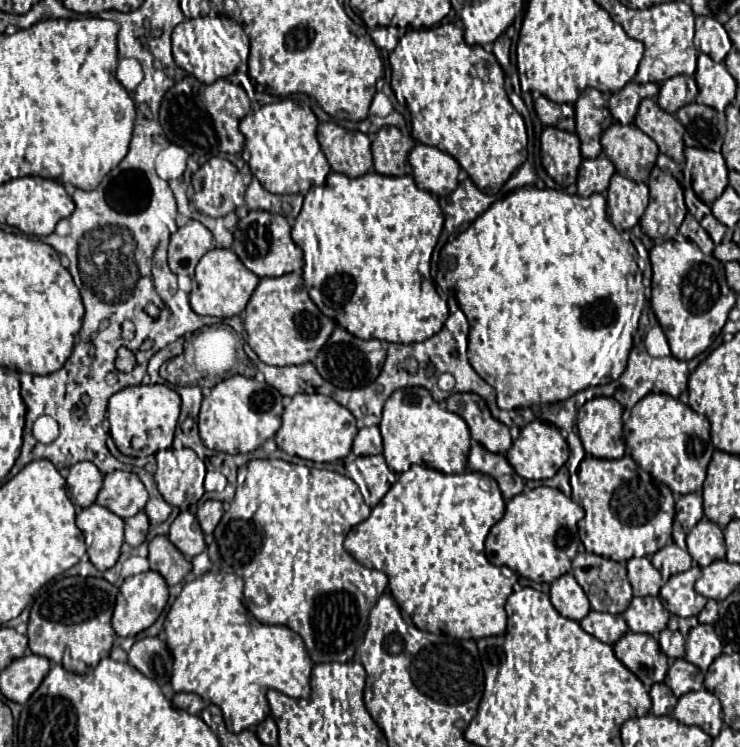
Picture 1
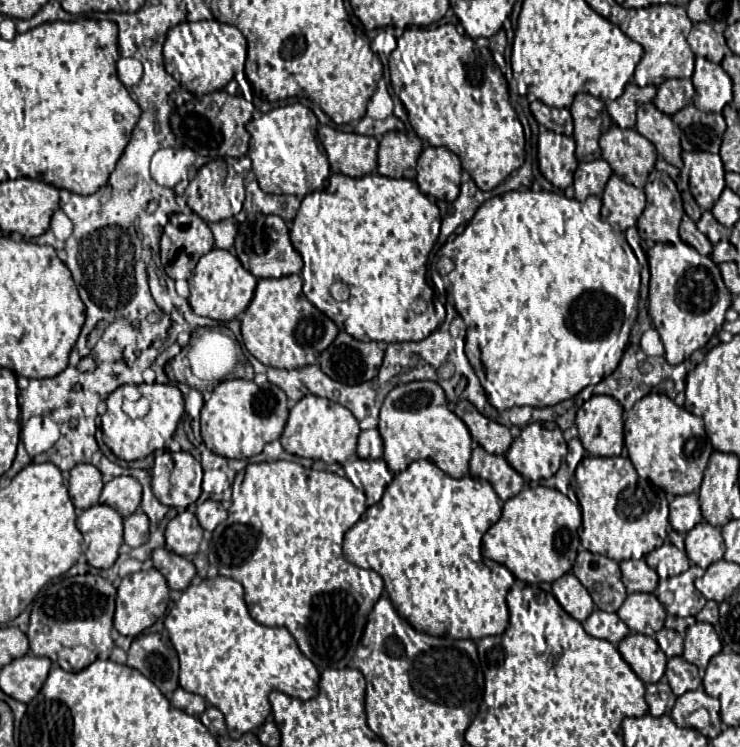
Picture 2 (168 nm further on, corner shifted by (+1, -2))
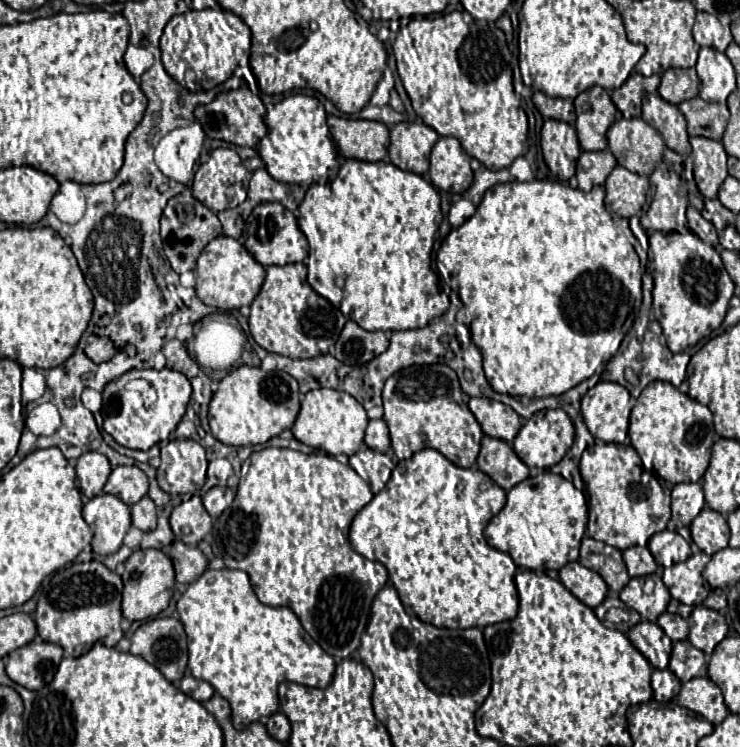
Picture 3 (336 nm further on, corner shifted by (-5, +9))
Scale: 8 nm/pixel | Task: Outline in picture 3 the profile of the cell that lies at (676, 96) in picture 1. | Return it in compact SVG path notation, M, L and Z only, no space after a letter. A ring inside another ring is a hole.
M669 68L661 76L659 96L671 104L681 104L683 100L695 98L699 94L699 78L695 68Z

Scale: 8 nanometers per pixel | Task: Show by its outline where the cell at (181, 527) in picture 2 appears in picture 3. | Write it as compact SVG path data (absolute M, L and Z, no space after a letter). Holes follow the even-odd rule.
M197 494L175 506L169 522L175 538L191 546L199 544L211 532L211 524L213 524L211 516L203 508L203 502Z

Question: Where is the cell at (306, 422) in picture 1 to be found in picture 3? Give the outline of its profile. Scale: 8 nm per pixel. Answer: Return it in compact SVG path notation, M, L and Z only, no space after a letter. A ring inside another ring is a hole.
M317 388L305 394L301 402L301 412L293 424L293 436L317 450L323 450L331 456L339 454L355 454L363 444L363 432L367 428L367 412L365 408L347 392L337 392L329 388Z

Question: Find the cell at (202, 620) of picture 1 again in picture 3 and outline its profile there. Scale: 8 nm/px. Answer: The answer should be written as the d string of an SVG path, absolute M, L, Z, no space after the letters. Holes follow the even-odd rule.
M205 570L187 586L177 602L179 618L189 642L189 670L195 678L207 680L229 704L235 728L247 728L263 716L271 716L279 708L277 688L281 682L297 682L303 686L327 688L335 674L335 660L303 630L291 608L273 608L259 602L249 576L243 570Z

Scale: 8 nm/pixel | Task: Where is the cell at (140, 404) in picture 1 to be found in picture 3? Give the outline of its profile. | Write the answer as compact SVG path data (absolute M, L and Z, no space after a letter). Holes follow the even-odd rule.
M153 368L129 370L123 376L111 380L103 388L103 408L101 408L103 428L109 436L113 436L115 442L119 442L125 448L149 450L153 444L159 444L171 436L171 432L175 430L175 426L181 422L183 414L185 414L189 398L191 398L191 382L181 372L175 372L169 368L163 368L163 370L153 370ZM135 378L147 380L157 390L157 402L151 404L149 408L143 406L143 400L139 394L125 390L125 384L129 380L135 380Z

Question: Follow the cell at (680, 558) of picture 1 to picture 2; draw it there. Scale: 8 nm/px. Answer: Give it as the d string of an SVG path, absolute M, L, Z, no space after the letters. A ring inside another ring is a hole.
M663 543L661 547L653 549L645 559L661 579L679 575L689 569L689 557L683 551L679 551L673 543Z

